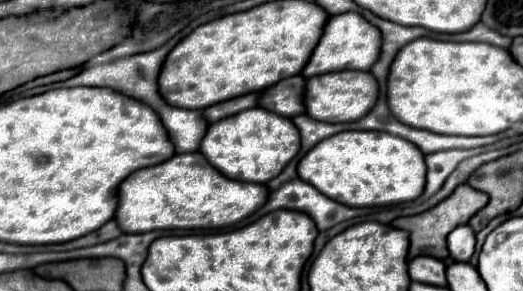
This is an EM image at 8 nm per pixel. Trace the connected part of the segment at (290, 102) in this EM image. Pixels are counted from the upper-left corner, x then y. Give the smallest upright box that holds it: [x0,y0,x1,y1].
[259,75,305,117]

